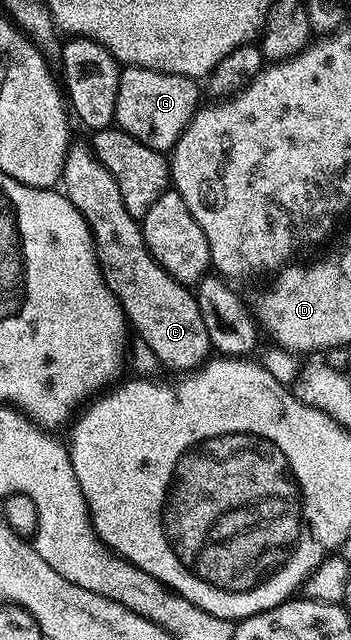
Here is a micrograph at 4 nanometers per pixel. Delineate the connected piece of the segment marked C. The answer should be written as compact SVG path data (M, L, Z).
M74 141L69 147L63 172L63 193L85 217L93 233L93 246L101 263L105 282L121 305L128 325L137 329L144 349L155 352L166 369L185 374L198 369L211 354L207 328L199 316L199 304L194 291L186 283L176 282L151 256L146 248L141 223L123 208L119 184L93 155L92 145Z

